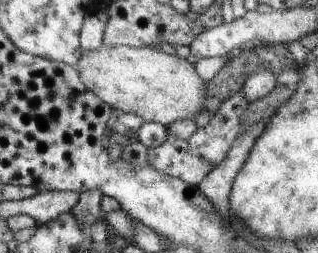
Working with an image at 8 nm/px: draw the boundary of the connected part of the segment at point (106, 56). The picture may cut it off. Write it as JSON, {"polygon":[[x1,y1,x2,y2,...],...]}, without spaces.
{"polygon":[[103,46,97,50,84,51,76,66,79,76,86,88,112,109,122,113,137,114,144,122,157,122,165,128,177,120,195,120,195,114,203,111,205,106,205,81,197,74,194,64,152,48,135,48,130,46]]}

